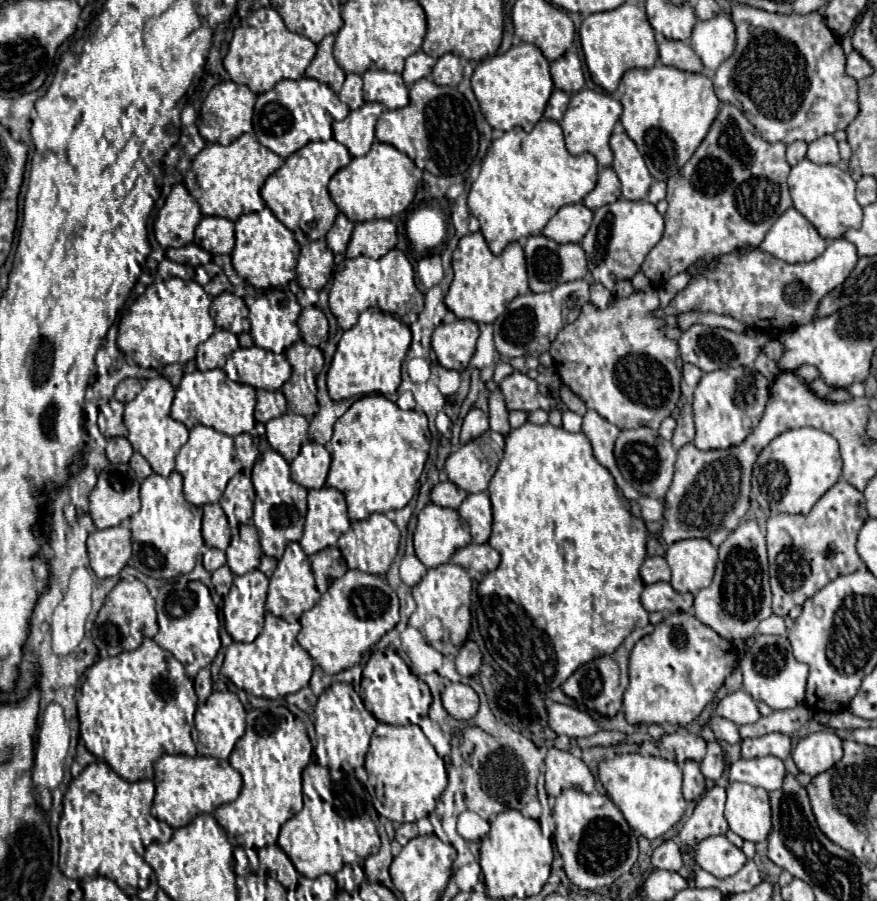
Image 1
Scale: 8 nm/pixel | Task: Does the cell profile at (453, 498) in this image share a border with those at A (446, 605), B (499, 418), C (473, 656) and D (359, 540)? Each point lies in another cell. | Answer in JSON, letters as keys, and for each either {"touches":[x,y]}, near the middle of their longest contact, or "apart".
{"A":"apart","B":"apart","C":"apart","D":"apart"}

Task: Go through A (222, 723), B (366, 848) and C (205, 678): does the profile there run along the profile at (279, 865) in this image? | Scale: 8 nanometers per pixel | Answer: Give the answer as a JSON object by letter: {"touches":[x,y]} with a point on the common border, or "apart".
{"A":"apart","B":{"touches":[288,857]},"C":"apart"}

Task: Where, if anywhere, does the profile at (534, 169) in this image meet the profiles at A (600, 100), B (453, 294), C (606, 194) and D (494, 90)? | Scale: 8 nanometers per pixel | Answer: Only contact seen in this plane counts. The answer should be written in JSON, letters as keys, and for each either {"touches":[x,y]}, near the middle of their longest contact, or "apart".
{"A":{"touches":[572,153]},"B":{"touches":[491,250]},"C":{"touches":[594,187]},"D":{"touches":[523,127]}}

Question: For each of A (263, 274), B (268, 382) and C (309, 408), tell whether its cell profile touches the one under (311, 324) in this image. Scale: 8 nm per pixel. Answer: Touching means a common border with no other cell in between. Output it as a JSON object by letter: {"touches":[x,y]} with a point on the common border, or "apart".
{"A":"apart","B":"apart","C":{"touches":[309,344]}}

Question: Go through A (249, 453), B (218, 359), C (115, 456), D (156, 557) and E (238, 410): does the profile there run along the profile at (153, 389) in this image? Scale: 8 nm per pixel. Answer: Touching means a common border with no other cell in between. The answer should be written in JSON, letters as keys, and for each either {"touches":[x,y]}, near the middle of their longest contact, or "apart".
{"A":{"touches":[179,450]},"B":"apart","C":{"touches":[130,443]},"D":{"touches":[163,475]},"E":{"touches":[173,417]}}

